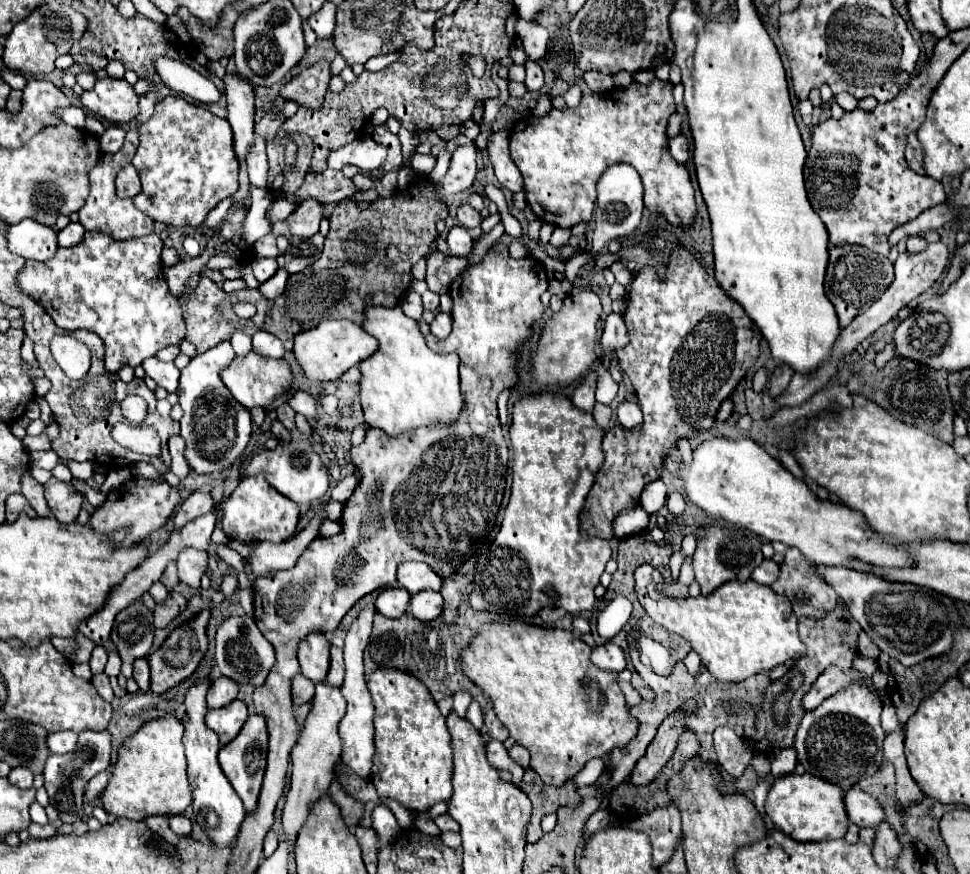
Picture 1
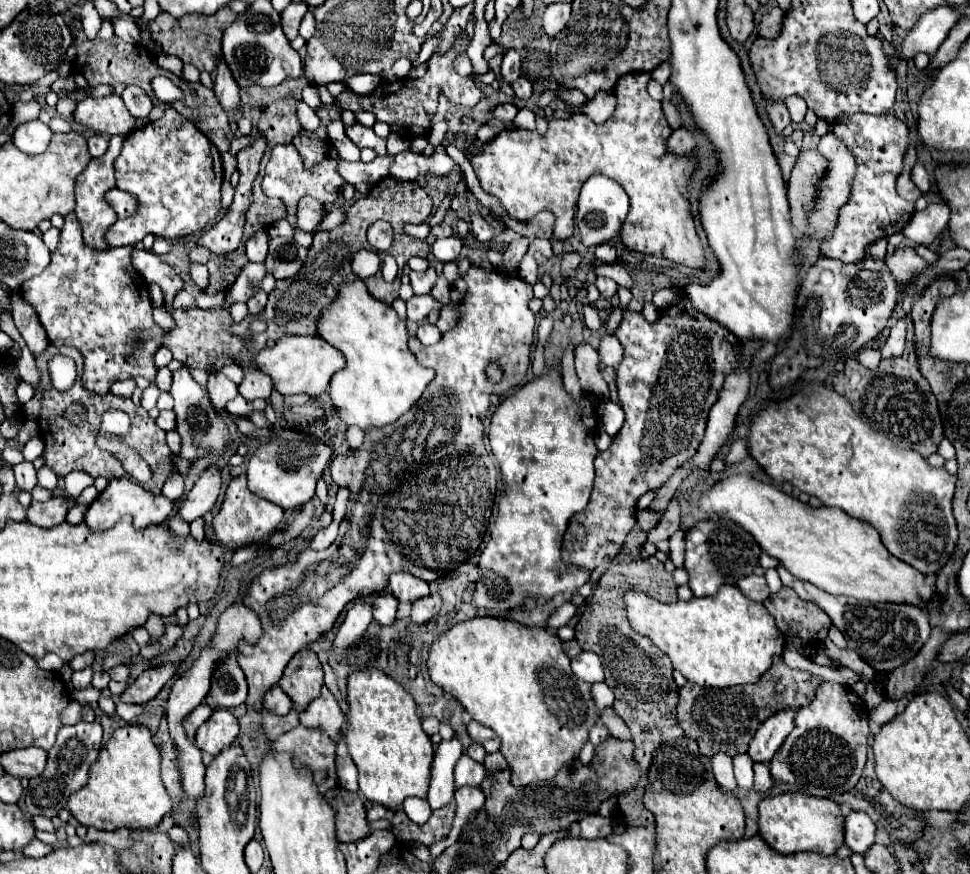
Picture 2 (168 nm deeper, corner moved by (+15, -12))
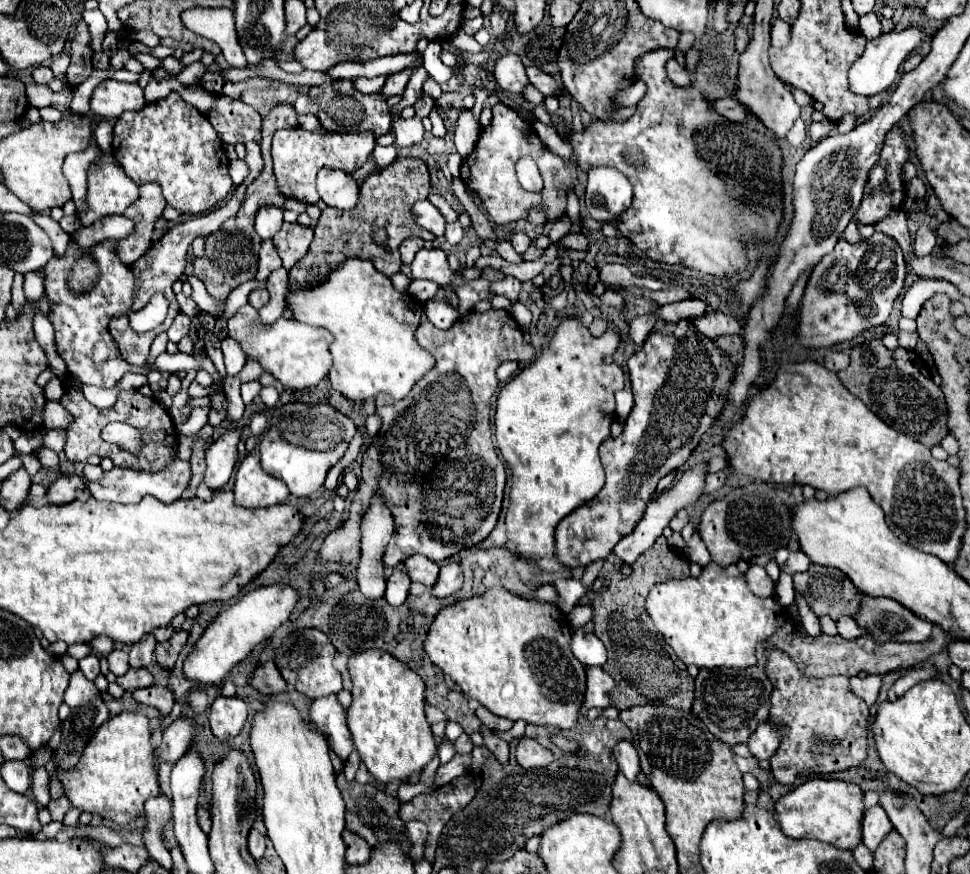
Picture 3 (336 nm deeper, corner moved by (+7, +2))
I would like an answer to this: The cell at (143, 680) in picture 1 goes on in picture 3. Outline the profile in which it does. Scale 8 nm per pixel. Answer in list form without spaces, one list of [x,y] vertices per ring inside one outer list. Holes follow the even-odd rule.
[[[116,648],[116,650],[108,656],[108,664],[110,664],[110,670],[112,670],[116,676],[126,674],[126,670],[128,670],[128,652],[122,650],[122,648]]]

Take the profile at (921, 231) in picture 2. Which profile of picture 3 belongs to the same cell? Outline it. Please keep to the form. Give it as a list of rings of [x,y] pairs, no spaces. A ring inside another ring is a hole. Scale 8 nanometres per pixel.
[[[922,224],[916,232],[916,238],[914,238],[914,254],[928,256],[934,246],[936,246],[936,234],[928,228],[928,224]]]

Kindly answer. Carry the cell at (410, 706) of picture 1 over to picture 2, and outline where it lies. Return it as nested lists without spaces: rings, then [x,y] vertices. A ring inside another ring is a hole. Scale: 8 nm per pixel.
[[[370,668],[352,672],[348,678],[348,752],[358,766],[360,792],[376,804],[396,812],[408,798],[426,798],[430,770],[434,760],[434,744],[422,730],[418,706],[414,698],[384,672]]]

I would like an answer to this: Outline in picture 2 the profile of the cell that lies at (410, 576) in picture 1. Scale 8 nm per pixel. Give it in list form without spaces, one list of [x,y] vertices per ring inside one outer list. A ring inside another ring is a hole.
[[[408,572],[392,574],[388,588],[398,598],[398,602],[414,602],[414,600],[424,598],[424,596],[430,594],[428,582],[424,582],[420,578],[414,578]]]

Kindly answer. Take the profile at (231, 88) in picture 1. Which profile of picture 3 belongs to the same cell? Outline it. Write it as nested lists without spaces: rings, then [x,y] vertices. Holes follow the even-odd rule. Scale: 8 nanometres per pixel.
[[[192,8],[180,14],[184,26],[194,34],[216,42],[222,48],[222,56],[234,68],[246,66],[246,56],[238,44],[234,28],[234,12],[230,8]]]

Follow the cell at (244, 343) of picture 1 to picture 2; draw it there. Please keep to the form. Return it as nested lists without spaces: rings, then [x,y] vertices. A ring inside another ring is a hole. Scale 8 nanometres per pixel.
[[[212,372],[208,376],[208,392],[210,394],[210,399],[212,400],[212,406],[216,410],[223,410],[230,398],[236,396],[238,388],[236,384],[224,376],[222,372]]]

